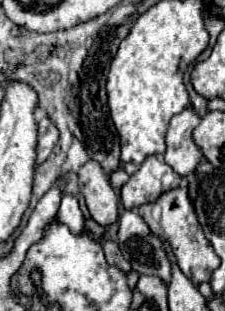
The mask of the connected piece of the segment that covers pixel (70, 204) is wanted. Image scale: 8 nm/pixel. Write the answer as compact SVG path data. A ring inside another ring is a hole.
M62 195L62 203L60 203L56 219L60 223L68 225L72 233L84 231L84 215L82 215L82 211L78 207L78 199L74 195Z

